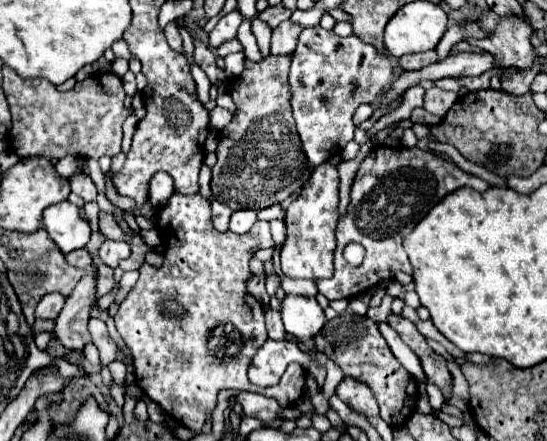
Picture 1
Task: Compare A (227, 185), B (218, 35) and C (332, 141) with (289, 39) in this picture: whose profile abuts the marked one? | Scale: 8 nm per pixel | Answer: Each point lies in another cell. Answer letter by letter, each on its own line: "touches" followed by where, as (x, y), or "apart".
A: touches (280, 54)
B: apart
C: touches (297, 41)

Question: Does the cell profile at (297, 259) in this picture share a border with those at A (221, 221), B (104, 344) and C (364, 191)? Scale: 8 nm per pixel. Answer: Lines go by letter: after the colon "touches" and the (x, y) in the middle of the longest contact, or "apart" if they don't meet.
A: apart
B: apart
C: touches (325, 278)

